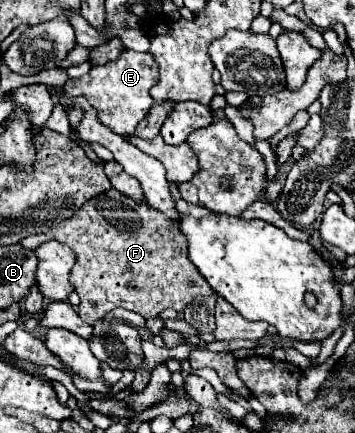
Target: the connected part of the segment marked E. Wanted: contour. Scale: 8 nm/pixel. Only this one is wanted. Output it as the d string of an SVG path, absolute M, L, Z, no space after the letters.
M123 49L119 59L91 67L91 71L79 79L69 79L65 83L65 95L67 97L87 97L89 105L97 111L97 117L105 127L111 131L117 131L117 135L131 135L139 121L151 111L153 99L149 95L149 89L157 81L157 63L153 63L153 55L149 53L135 53L129 49Z

